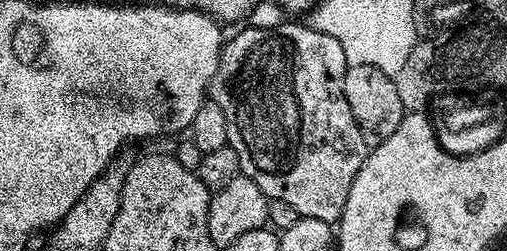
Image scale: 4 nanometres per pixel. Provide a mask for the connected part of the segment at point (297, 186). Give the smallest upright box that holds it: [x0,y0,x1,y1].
[209,21,369,225]

